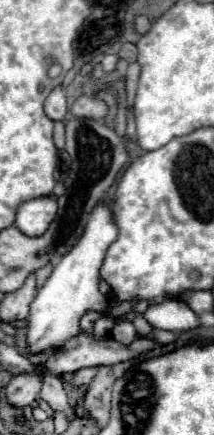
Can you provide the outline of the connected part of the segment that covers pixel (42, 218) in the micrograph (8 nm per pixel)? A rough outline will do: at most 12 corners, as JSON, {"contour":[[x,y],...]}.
{"contour":[[54,197],[18,207],[16,227],[28,237],[44,235],[56,217]]}

